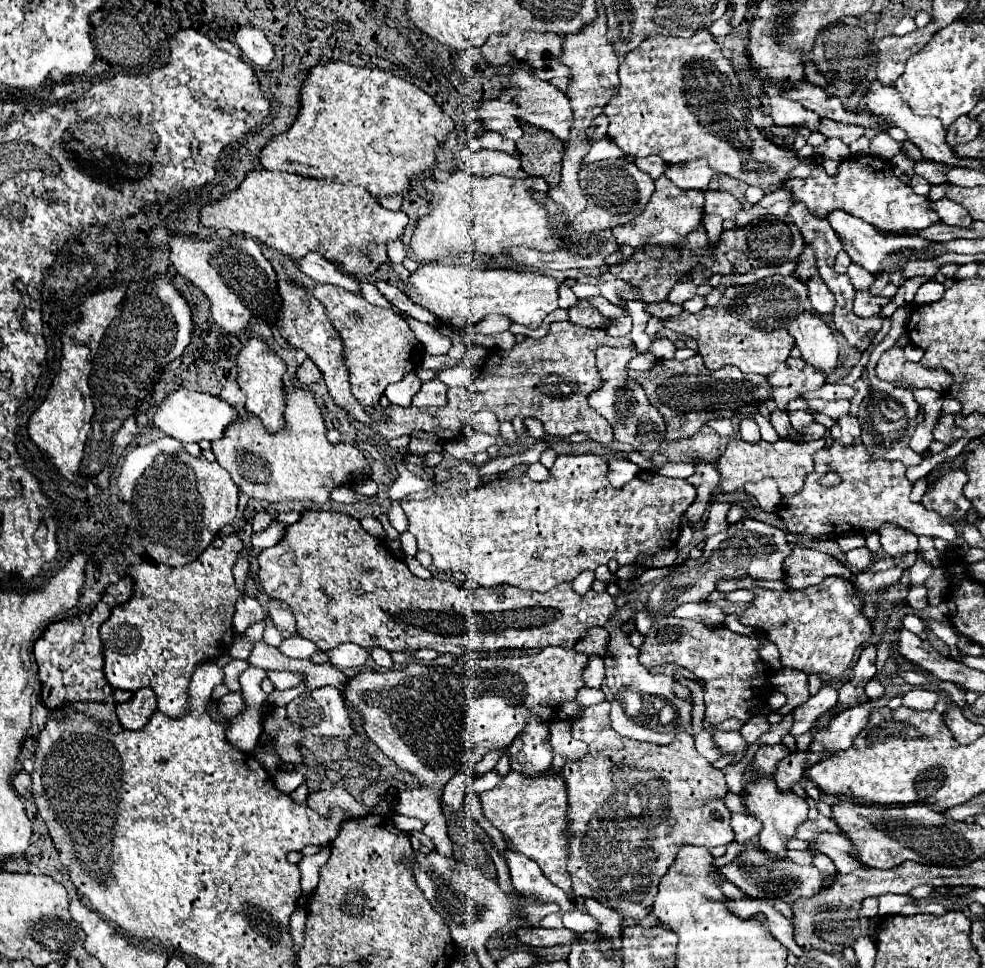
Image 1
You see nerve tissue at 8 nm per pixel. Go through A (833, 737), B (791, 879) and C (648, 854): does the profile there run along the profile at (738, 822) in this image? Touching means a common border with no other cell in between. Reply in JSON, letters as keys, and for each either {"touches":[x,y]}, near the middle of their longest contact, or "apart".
{"A":"apart","B":{"touches":[748,842]},"C":{"touches":[731,827]}}

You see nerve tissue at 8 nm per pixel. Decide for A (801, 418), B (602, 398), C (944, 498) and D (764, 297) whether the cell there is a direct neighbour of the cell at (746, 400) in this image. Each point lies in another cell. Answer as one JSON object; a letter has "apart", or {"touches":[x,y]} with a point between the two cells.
{"A":"apart","B":{"touches":[649,400]},"C":"apart","D":{"touches":[726,366]}}

